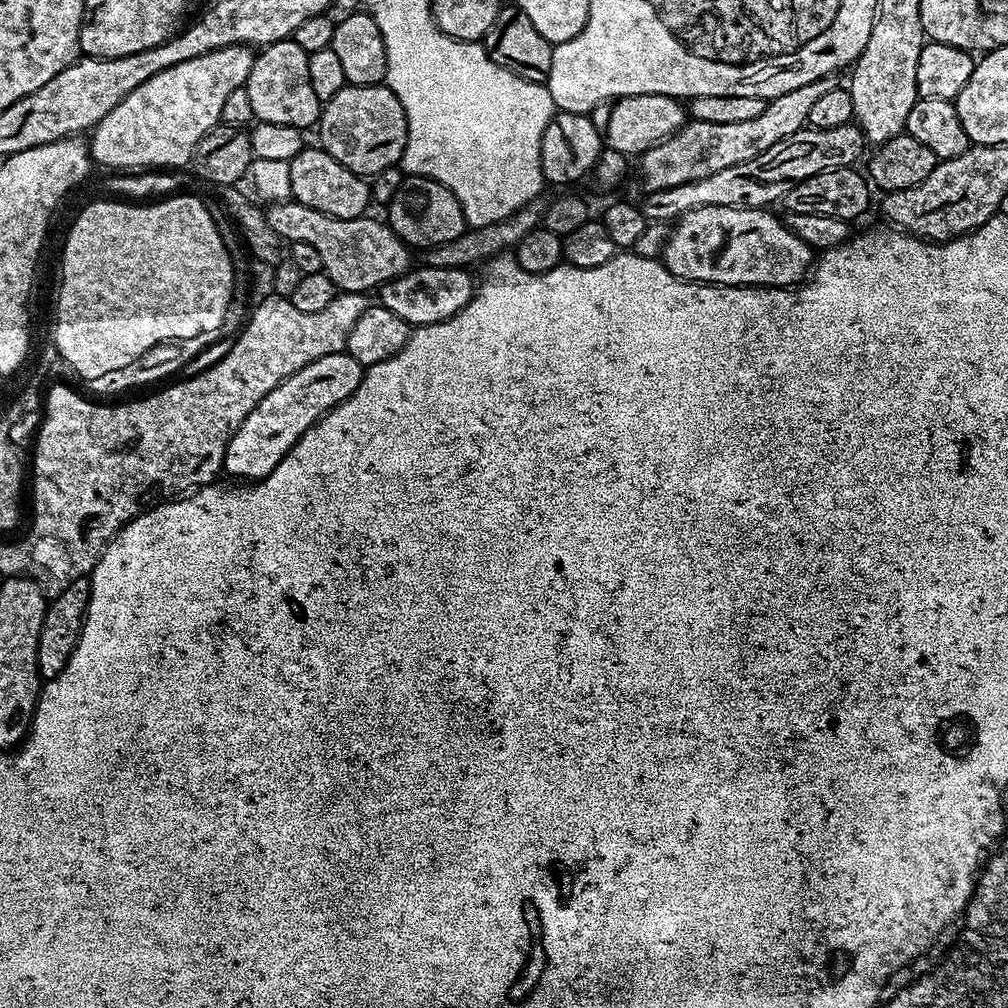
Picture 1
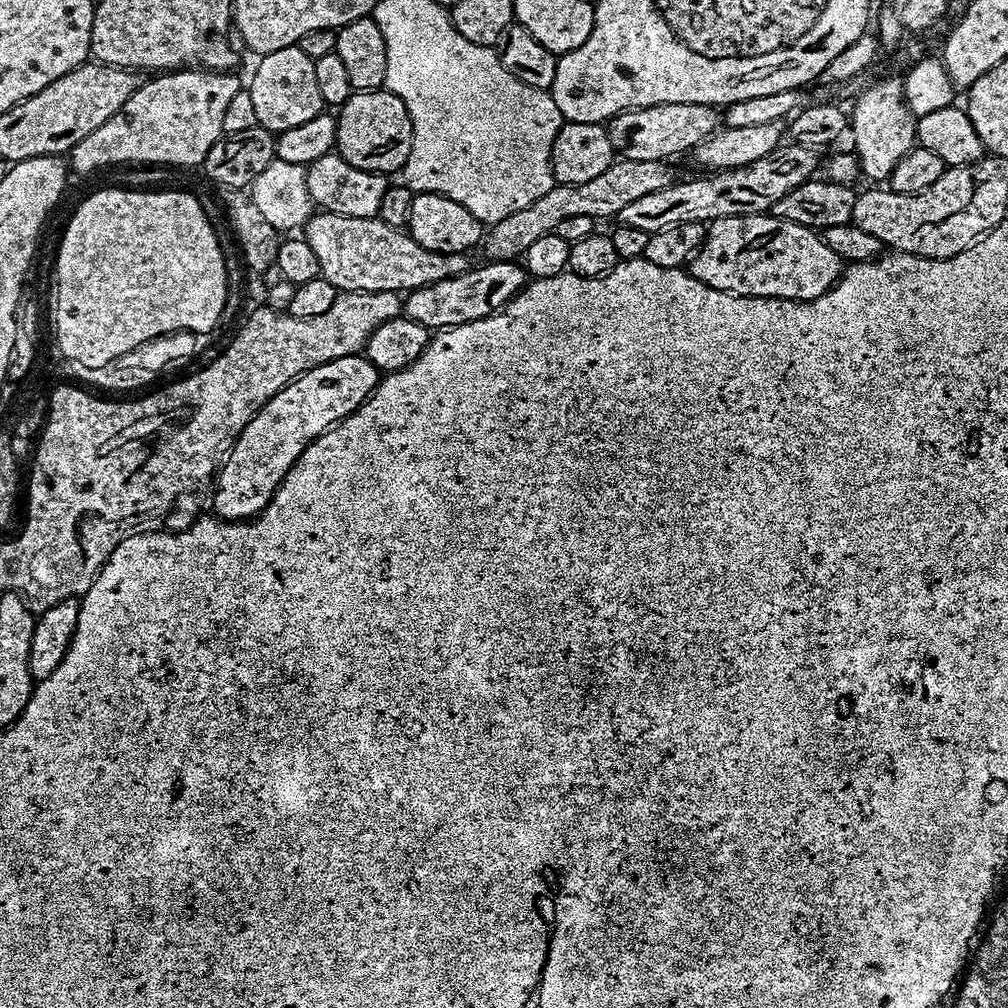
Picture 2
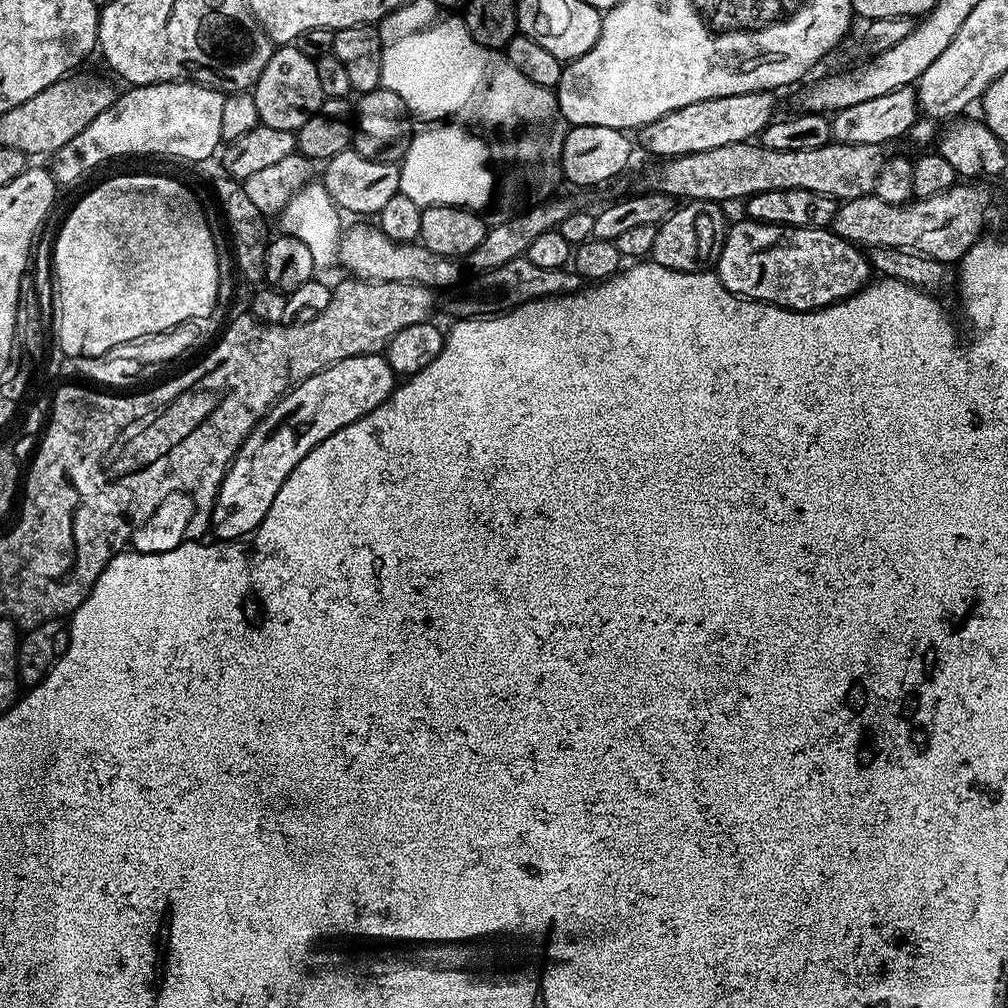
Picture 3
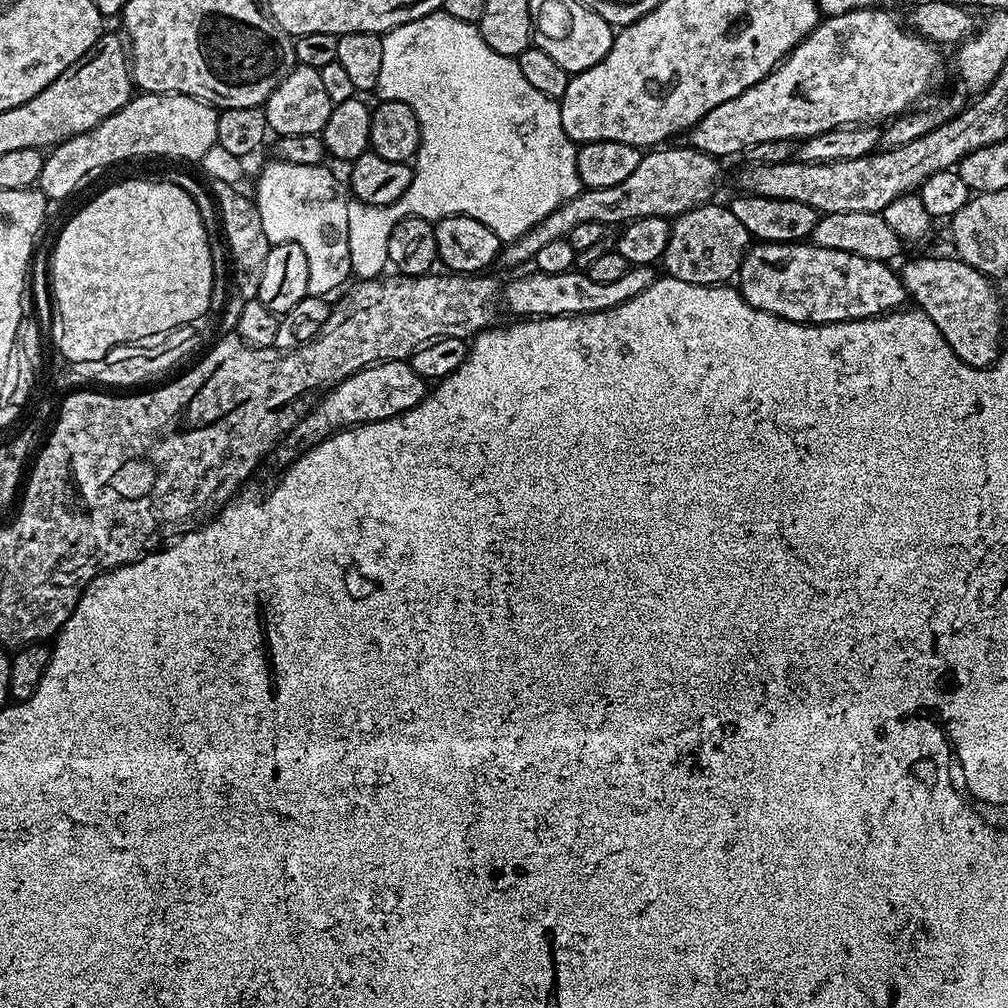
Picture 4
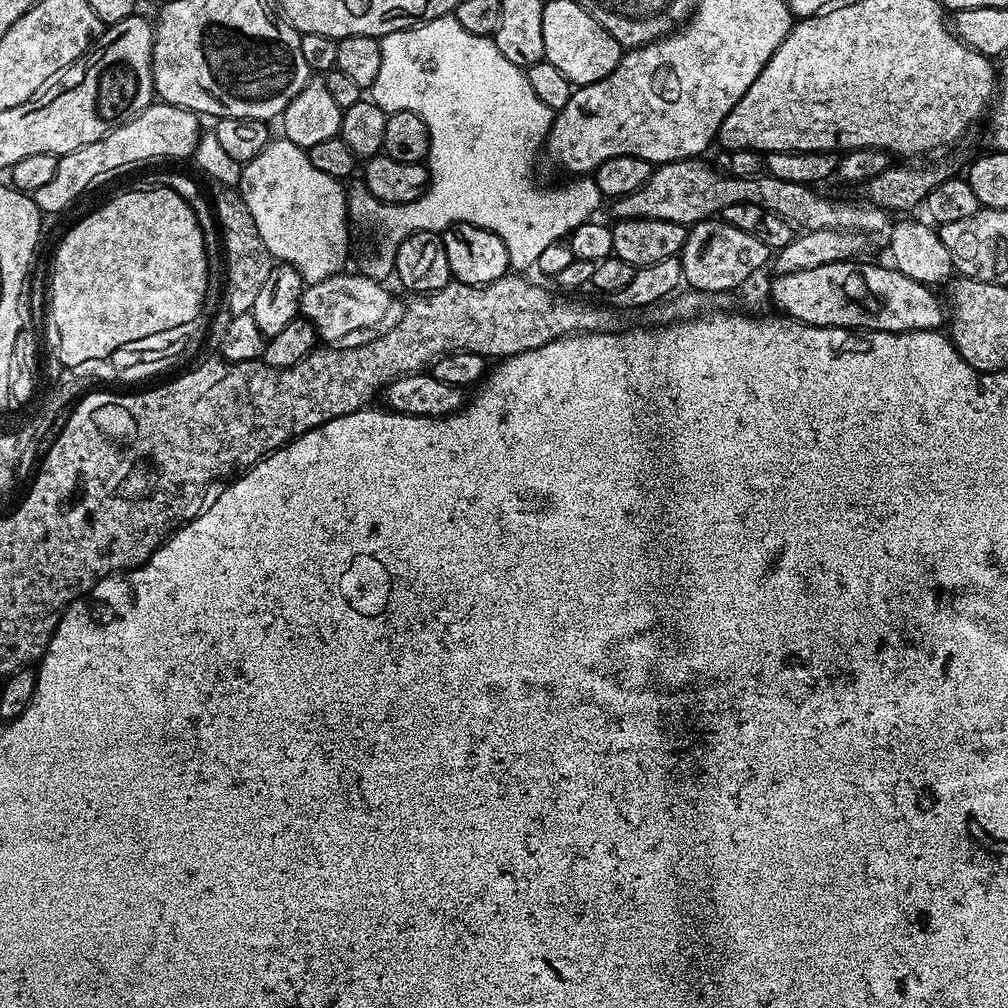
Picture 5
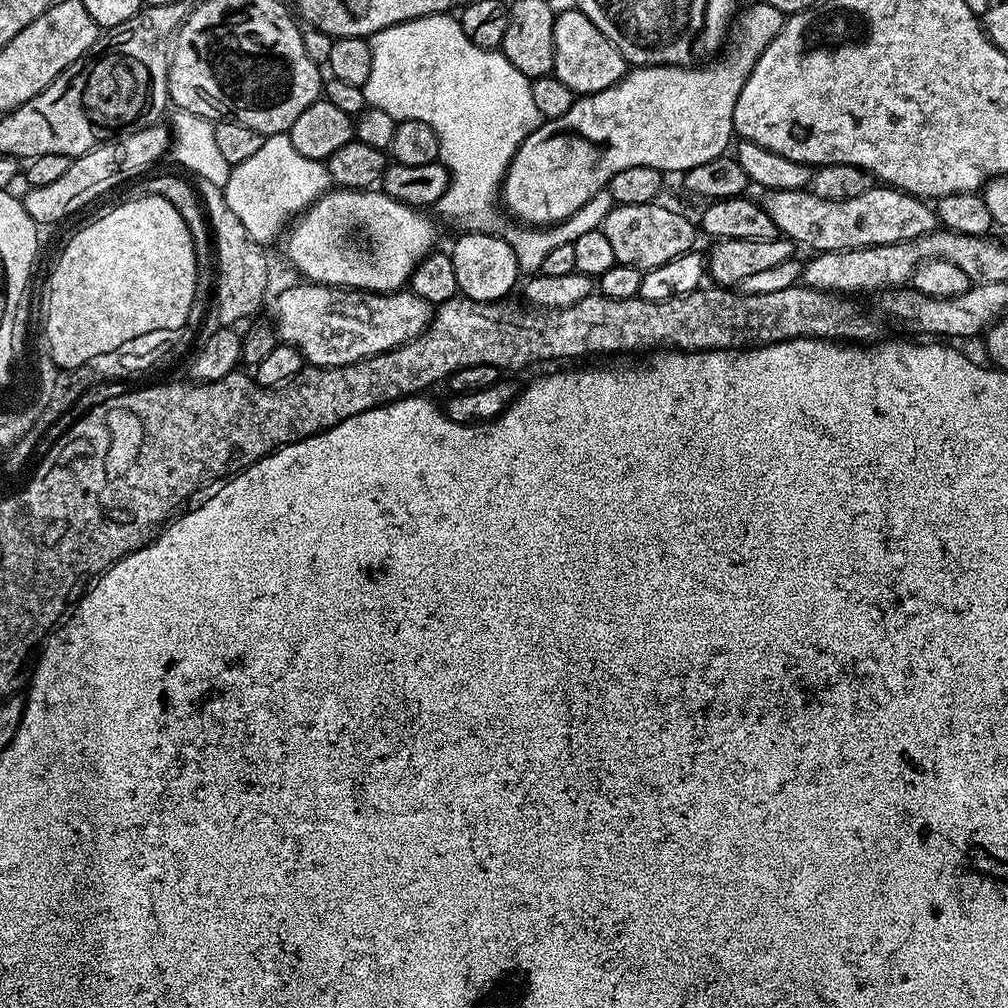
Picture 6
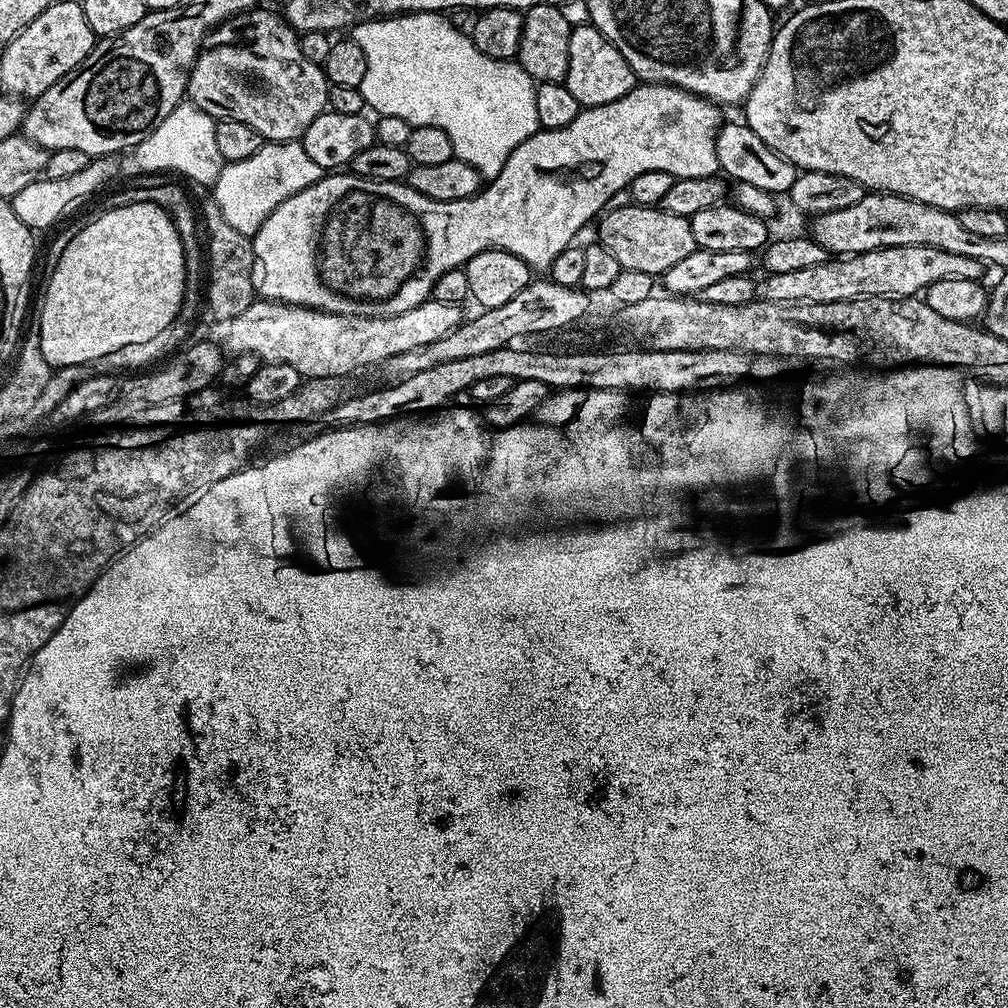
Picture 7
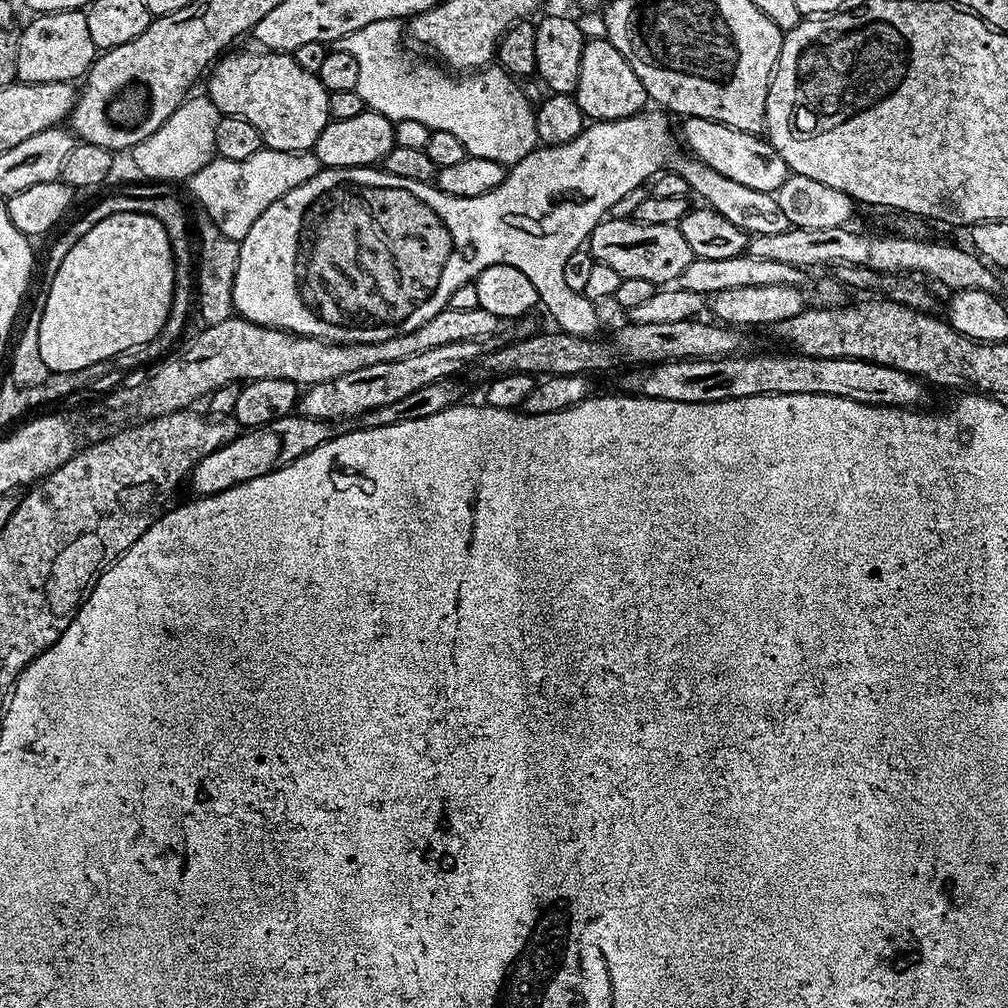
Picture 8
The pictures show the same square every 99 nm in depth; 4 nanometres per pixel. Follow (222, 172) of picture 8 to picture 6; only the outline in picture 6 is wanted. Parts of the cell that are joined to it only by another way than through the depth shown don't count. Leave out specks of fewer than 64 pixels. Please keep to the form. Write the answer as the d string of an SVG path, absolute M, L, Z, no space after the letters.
M286 134L265 136L254 158L246 158L246 162L235 165L223 186L226 202L230 210L238 214L238 222L246 226L246 234L265 246L271 245L271 240L285 231L289 221L299 217L329 188L327 163L298 154Z

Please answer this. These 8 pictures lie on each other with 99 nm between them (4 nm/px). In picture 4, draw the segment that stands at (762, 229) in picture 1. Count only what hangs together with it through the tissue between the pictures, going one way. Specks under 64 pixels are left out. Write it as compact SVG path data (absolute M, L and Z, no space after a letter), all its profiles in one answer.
M811 242L753 243L743 254L738 273L739 280L738 291L746 302L750 302L750 306L799 324L829 324L844 320L868 319L899 309L908 298L900 277L885 261L862 258L861 255L852 254L850 251L820 247Z

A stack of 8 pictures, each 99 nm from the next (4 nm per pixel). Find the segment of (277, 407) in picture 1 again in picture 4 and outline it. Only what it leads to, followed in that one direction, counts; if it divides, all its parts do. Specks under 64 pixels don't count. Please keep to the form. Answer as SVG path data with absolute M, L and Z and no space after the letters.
M408 360L382 361L361 368L343 380L337 381L312 412L308 412L300 421L289 427L286 443L307 450L341 428L356 427L372 421L391 421L402 416L408 409L419 407L426 396L428 382L412 369Z

